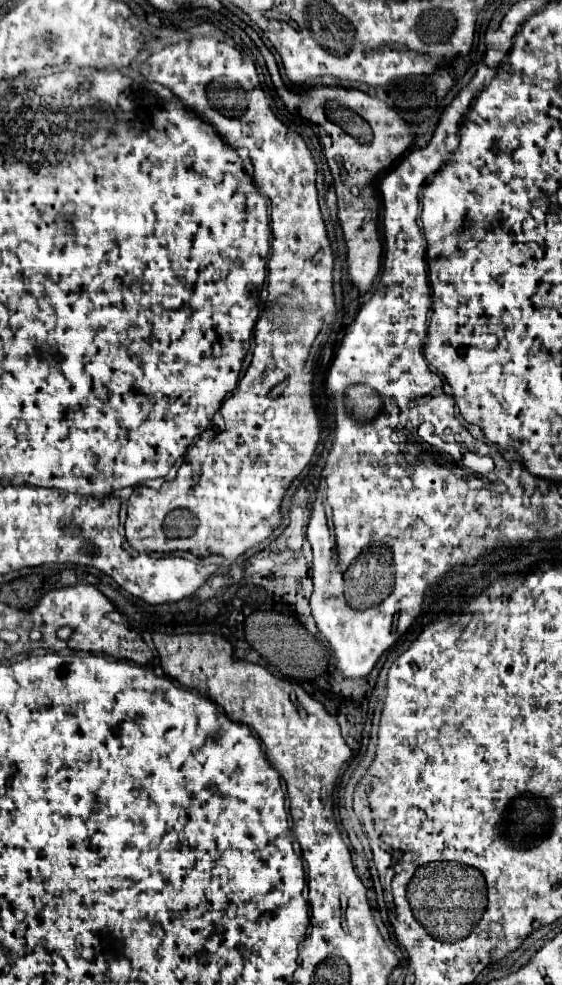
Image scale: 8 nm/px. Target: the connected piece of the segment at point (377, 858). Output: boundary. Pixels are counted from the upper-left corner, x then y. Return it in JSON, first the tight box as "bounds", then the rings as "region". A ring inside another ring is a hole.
{"bounds":[372,846,392,876],"region":[[[374,846],[372,852],[376,868],[378,872],[380,872],[380,876],[384,876],[384,872],[388,870],[388,866],[392,864],[392,856],[390,856],[386,850],[382,850],[380,846]]]}

